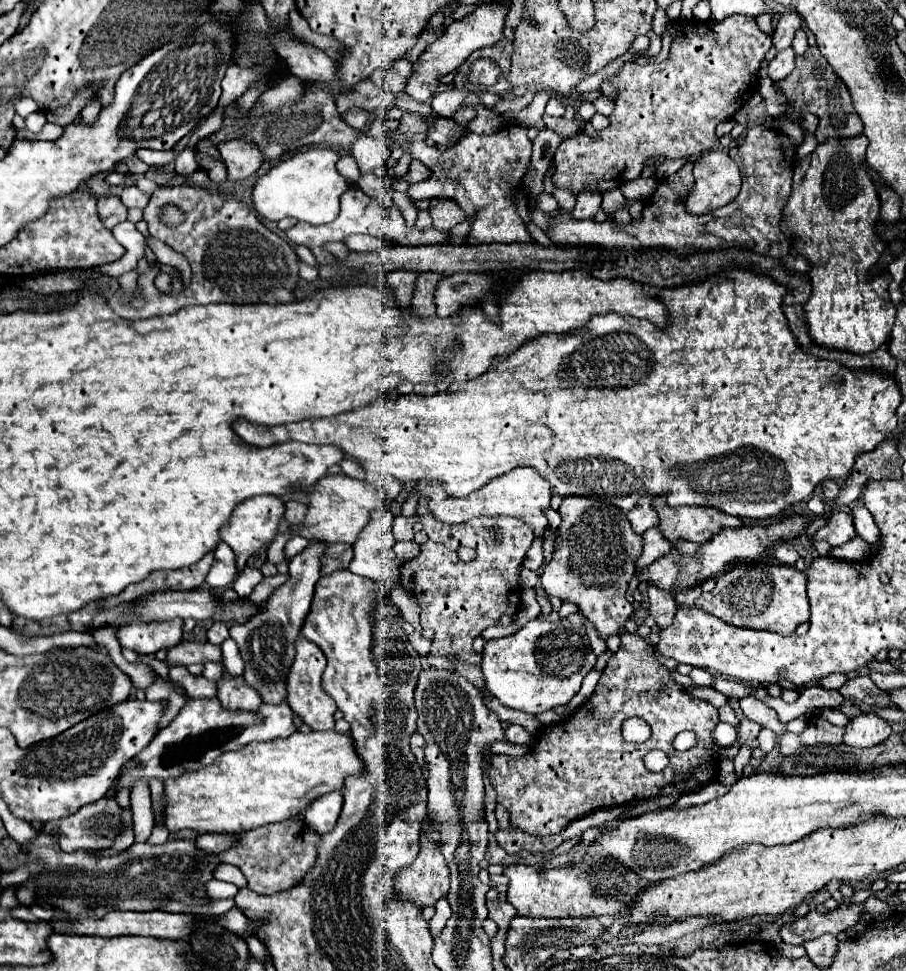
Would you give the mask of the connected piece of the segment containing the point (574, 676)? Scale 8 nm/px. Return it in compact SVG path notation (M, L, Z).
M533 619L509 637L487 641L481 669L487 689L505 707L539 715L557 705L567 705L579 693L581 681L593 671L595 663L597 655L589 647L585 629L575 629L567 619L557 623Z

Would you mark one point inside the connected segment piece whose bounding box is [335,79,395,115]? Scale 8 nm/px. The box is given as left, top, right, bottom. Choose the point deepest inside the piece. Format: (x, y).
(364, 95)

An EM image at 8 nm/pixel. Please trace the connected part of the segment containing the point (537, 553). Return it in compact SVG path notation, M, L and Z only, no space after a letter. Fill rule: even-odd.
M535 539L535 541L533 541L531 549L529 549L527 555L525 555L523 567L531 569L531 571L539 571L539 569L543 567L543 549L541 549L541 545L543 545L543 539Z

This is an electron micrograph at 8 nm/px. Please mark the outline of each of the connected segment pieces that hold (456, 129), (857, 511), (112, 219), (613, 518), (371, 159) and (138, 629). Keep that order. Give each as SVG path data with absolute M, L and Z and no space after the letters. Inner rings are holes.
M437 119L435 125L431 125L427 137L431 137L435 141L435 145L439 145L439 147L447 147L449 143L461 139L465 133L467 133L467 127L457 125L451 119Z
M853 507L851 511L853 515L853 525L855 525L855 531L861 539L865 539L867 543L875 543L879 541L879 527L873 519L873 515L867 511L867 507Z
M117 195L97 197L97 211L99 211L99 217L107 229L113 229L117 223L127 219L127 209L119 201Z
M565 497L559 507L559 515L561 525L555 531L555 553L551 563L545 565L541 573L543 589L547 591L547 595L555 595L561 601L577 603L581 607L581 613L597 627L603 639L621 633L623 623L633 613L633 605L627 601L625 591L629 579L635 575L635 561L641 557L643 551L641 537L635 537L635 533L631 533L631 525L619 507L607 501L599 501L597 497Z
M363 133L357 139L357 143L353 145L353 157L355 157L359 169L367 171L367 173L371 173L375 167L383 165L389 159L389 155L391 155L389 147L381 139L375 139L367 133Z
M133 621L129 627L117 629L117 639L123 649L133 649L137 653L157 653L159 649L169 649L183 639L183 621L150 622L139 625Z

